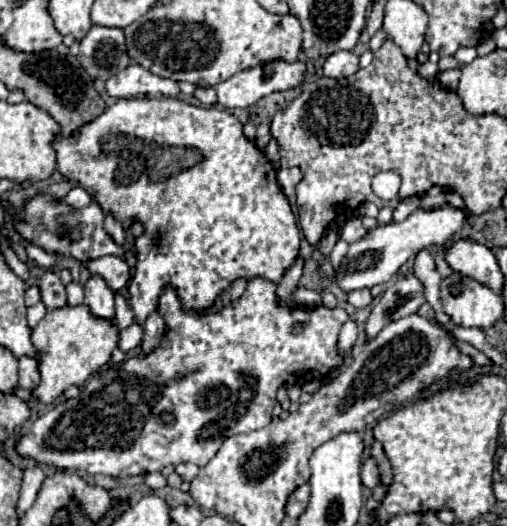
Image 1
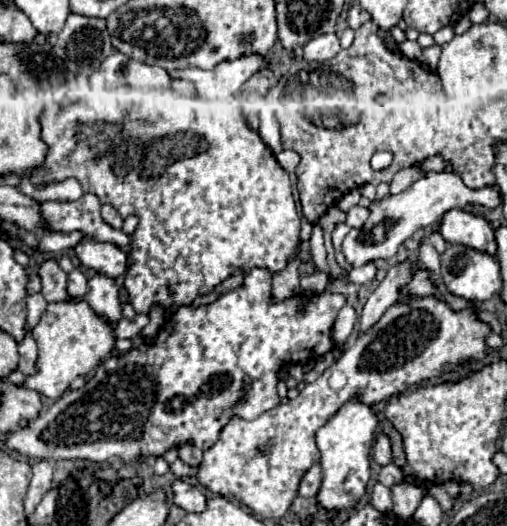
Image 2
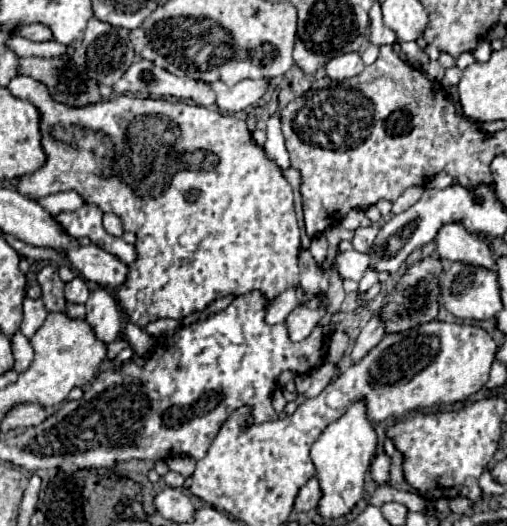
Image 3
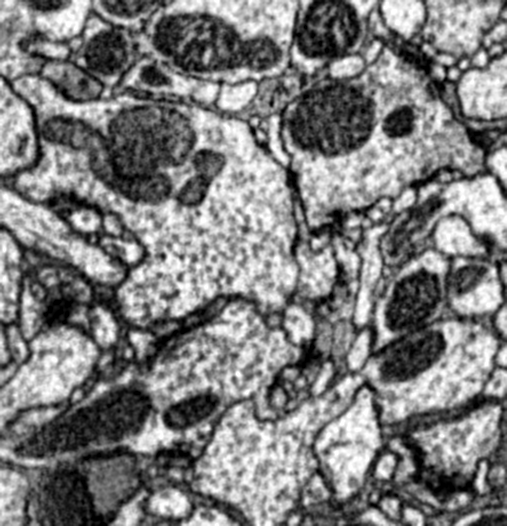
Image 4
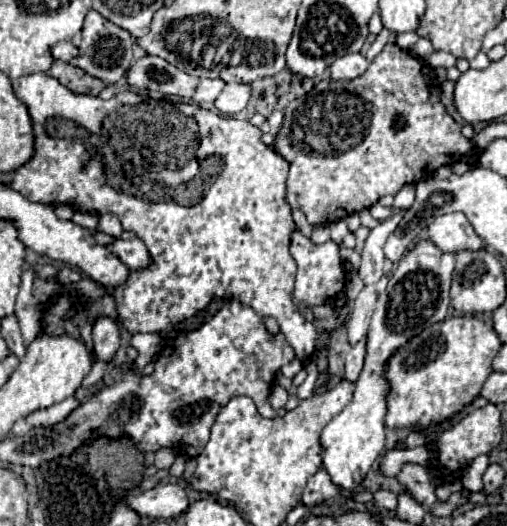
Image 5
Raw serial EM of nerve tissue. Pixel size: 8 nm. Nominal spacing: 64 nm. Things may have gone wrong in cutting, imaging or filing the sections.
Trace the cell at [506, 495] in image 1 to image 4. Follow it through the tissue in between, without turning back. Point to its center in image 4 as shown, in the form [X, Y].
[480, 485]

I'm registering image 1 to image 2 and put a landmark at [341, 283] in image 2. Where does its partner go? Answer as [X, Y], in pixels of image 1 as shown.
[340, 302]

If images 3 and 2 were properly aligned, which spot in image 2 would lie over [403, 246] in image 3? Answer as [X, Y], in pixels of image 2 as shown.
[402, 225]

